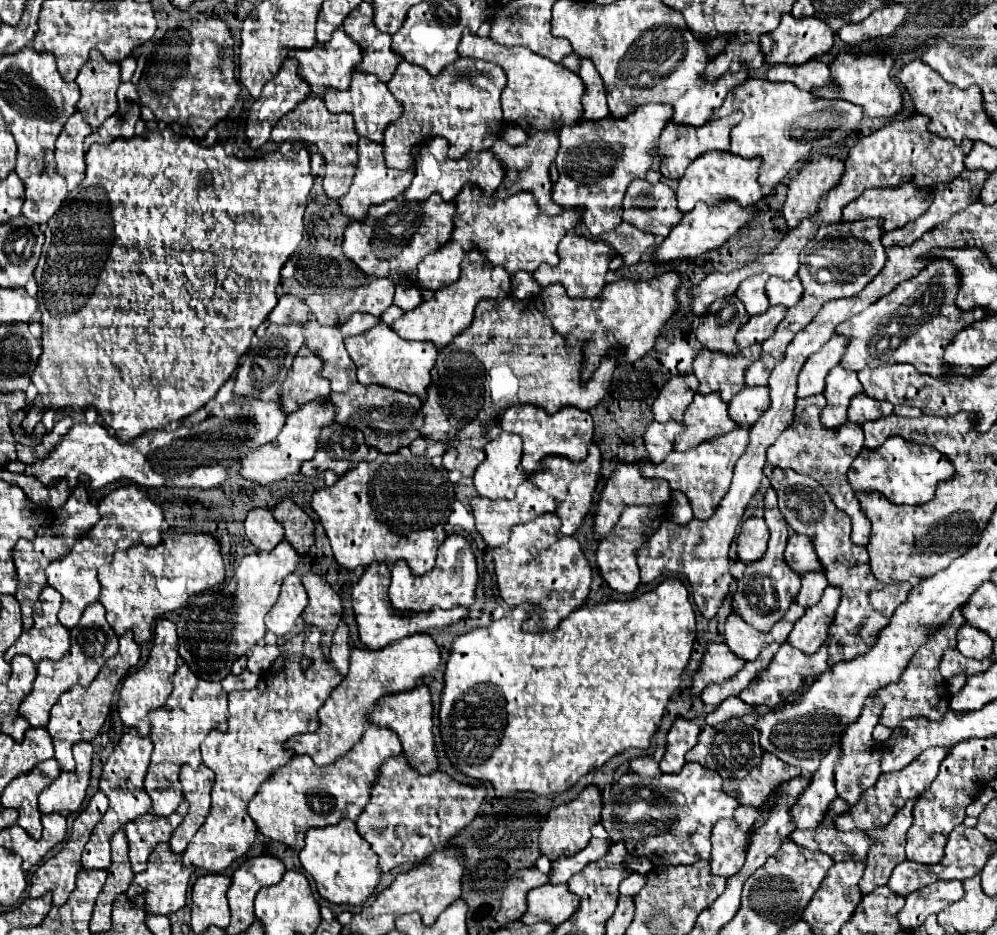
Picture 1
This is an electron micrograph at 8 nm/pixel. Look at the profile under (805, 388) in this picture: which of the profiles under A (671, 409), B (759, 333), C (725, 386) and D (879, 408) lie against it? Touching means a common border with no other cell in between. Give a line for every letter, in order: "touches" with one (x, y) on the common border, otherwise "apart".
A: apart
B: apart
C: apart
D: apart

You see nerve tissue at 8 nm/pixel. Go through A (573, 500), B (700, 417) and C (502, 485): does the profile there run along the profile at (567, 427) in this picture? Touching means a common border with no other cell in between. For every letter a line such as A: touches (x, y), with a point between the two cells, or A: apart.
A: touches (562, 456)
B: apart
C: touches (521, 448)

